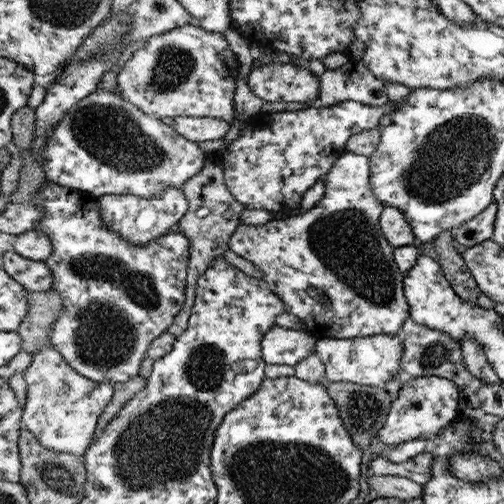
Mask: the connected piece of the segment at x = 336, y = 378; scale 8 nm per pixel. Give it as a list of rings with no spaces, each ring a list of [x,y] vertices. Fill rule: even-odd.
[[[375,334],[352,339],[319,339],[315,342],[314,353],[323,360],[327,383],[352,382],[366,386],[384,386],[402,373],[403,343],[400,335]]]

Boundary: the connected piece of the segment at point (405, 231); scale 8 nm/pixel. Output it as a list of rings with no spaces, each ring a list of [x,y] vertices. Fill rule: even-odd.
[[[385,206],[382,216],[379,218],[379,225],[382,227],[387,242],[393,248],[413,245],[415,240],[414,232],[404,214],[398,209]]]

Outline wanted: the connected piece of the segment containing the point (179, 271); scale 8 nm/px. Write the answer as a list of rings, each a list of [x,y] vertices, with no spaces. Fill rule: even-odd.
[[[45,182],[45,187],[30,204],[44,208],[43,220],[36,226],[36,230],[51,240],[53,249],[46,263],[54,275],[52,286],[62,298],[62,311],[51,325],[49,340],[81,375],[97,383],[114,384],[138,376],[140,363],[146,358],[150,343],[167,332],[174,317],[183,309],[190,241],[175,227],[163,237],[143,246],[128,243],[128,239],[122,239],[118,233],[108,231],[106,223],[100,224],[100,218],[82,218],[84,204],[96,201],[95,196],[82,190]]]

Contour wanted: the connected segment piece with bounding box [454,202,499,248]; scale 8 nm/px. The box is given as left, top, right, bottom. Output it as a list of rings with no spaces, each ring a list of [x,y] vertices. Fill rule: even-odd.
[[[492,202],[478,217],[471,218],[454,230],[455,240],[467,248],[488,241],[495,234],[495,218],[498,213],[498,205]]]

